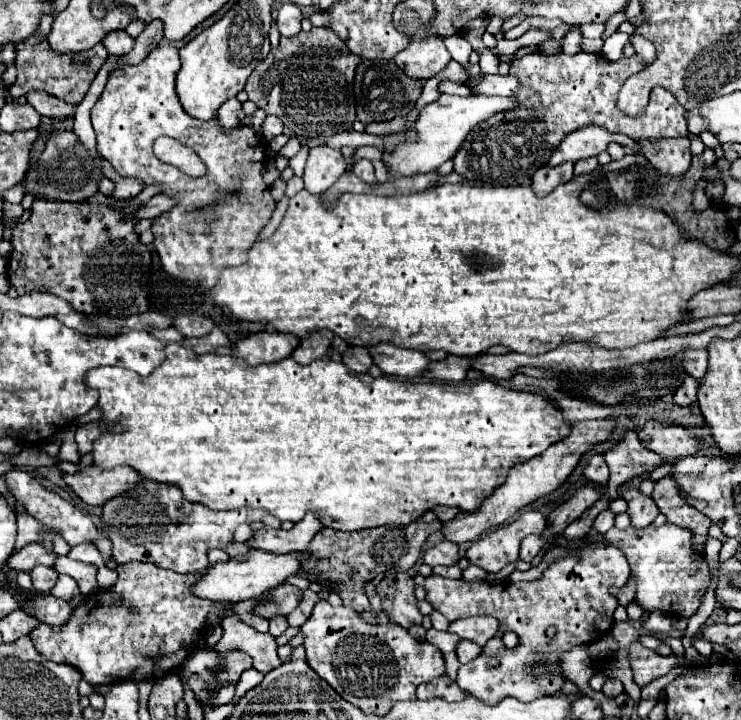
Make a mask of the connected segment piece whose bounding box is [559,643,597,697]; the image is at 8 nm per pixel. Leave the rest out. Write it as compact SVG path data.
M589 643L585 645L575 645L569 651L559 653L559 665L563 675L573 681L585 695L589 697L597 697L597 693L587 685L589 677L595 673L595 669L591 667L593 661L589 657Z

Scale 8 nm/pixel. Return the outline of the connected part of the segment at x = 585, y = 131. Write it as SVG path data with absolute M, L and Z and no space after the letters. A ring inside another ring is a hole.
M587 125L587 127L581 127L579 131L573 131L571 135L567 135L563 139L563 143L555 149L555 155L553 155L555 161L551 159L551 163L547 163L547 165L553 165L553 163L555 165L561 165L565 161L577 163L581 159L599 155L612 142L627 146L635 153L639 152L637 143L627 135L607 133L603 127Z

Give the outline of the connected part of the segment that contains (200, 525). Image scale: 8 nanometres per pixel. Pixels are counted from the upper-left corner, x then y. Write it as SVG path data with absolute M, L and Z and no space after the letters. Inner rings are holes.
M141 479L137 483L137 491L111 499L103 507L101 519L107 527L107 537L113 543L113 559L119 565L129 561L147 563L153 559L157 567L165 567L175 573L203 573L205 567L209 567L207 551L213 547L227 547L233 541L233 533L237 529L235 511L213 511L209 507L189 503L181 497L177 487L149 479ZM135 509L137 515L133 515ZM141 525L145 525L143 531ZM135 529L139 529L143 537L135 537Z

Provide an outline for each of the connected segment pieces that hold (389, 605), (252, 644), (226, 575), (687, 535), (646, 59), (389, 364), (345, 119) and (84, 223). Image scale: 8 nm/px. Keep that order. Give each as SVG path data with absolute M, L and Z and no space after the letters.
M387 573L377 585L377 595L383 603L383 613L403 629L421 625L423 615L417 609L415 581L409 573Z
M229 615L221 619L223 637L215 646L206 646L207 650L220 653L227 651L243 651L253 657L253 667L261 673L269 673L271 669L281 665L277 655L277 643L269 633L257 633L253 627L245 625L239 615Z
M251 549L243 557L235 557L235 559L229 559L227 563L217 563L215 567L211 567L203 575L203 579L193 587L193 591L195 591L193 595L199 595L199 597L211 599L211 601L229 601L229 603L261 597L263 593L279 587L287 577L297 575L301 571L303 559L307 559L307 553L275 555L269 551Z
M665 523L657 529L627 527L625 531L621 531L613 527L603 535L603 543L617 547L627 557L631 575L637 585L635 603L639 603L643 611L661 611L665 615L683 619L689 619L697 613L701 599L711 585L713 573L707 555L695 555L695 551L691 551L691 531L683 527L673 527L673 523Z
M633 35L633 37L631 37L631 43L633 43L633 47L635 47L635 55L641 57L641 61L643 61L645 67L655 61L655 47L653 47L651 41L647 41L647 39L639 37L639 35Z
M379 343L369 349L373 355L375 365L387 375L395 375L401 379L413 379L427 371L431 359L423 351L415 349L401 349L389 343Z
M313 27L309 33L299 31L295 37L281 39L279 47L273 47L255 67L245 83L245 91L259 109L279 115L293 135L331 137L353 127L353 75L359 61L361 57L353 55L333 31Z
M35 199L31 207L31 217L13 229L11 243L13 253L7 263L9 283L19 295L43 289L55 293L57 297L69 301L73 309L83 313L111 313L111 315L131 315L147 311L147 291L145 281L147 269L151 269L151 247L139 243L133 219L121 219L123 213L131 209L115 211L109 205L91 203L55 203L55 199Z

